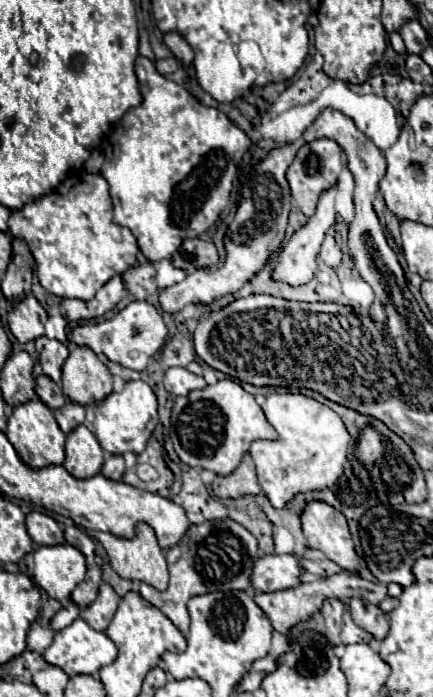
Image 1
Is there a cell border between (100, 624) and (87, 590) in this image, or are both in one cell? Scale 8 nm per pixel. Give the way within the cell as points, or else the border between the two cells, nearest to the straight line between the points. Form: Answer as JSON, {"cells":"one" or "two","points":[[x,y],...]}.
{"cells":"two","points":[[82,609],[85,609],[87,606],[89,606],[89,604],[92,604],[97,599],[97,594],[99,593],[99,586],[102,584],[102,581]]}

